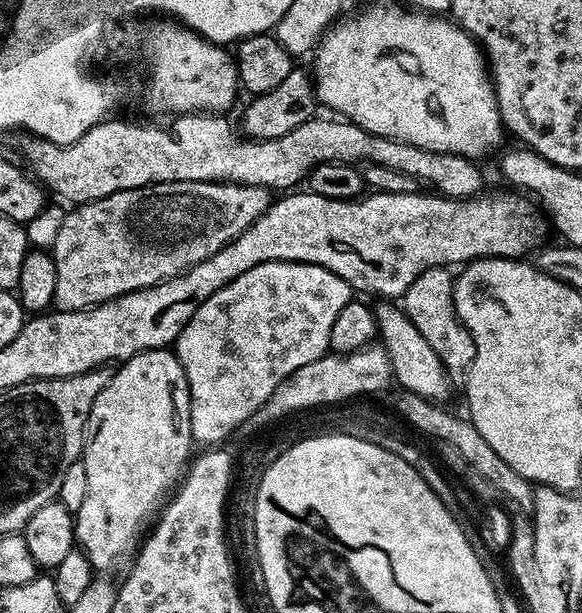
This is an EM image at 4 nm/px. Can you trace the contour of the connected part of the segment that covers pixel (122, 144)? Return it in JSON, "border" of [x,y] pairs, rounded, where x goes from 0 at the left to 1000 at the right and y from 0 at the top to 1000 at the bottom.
{"border":[[[323,183],[304,191],[306,196],[299,202],[299,215],[292,209],[277,209],[271,202],[229,202],[223,196],[196,196],[198,192],[184,192],[170,199],[165,206],[158,206],[143,222],[131,225],[131,232],[122,235],[91,235],[88,228],[77,228],[74,222],[53,222],[50,219],[38,219],[31,228],[31,248],[40,254],[43,272],[48,276],[53,287],[72,302],[81,315],[91,316],[95,313],[101,328],[112,330],[120,336],[132,336],[136,333],[149,333],[151,330],[165,330],[172,323],[186,323],[186,316],[199,316],[206,310],[227,310],[229,307],[254,307],[259,300],[280,300],[282,297],[323,297],[325,294],[359,294],[363,297],[393,297],[397,300],[424,300],[435,307],[460,307],[466,310],[505,310],[514,305],[512,300],[531,289],[533,279],[546,268],[557,264],[584,264],[586,268],[607,268],[610,271],[629,268],[651,268],[662,274],[680,277],[687,284],[701,284],[710,294],[723,297],[727,302],[741,300],[747,315],[771,320],[775,323],[806,323],[809,320],[823,318],[830,312],[828,307],[828,281],[821,276],[823,269],[816,263],[802,261],[797,254],[785,254],[784,251],[763,251],[761,248],[744,248],[734,241],[722,238],[708,238],[701,232],[687,232],[674,225],[660,225],[653,219],[639,219],[627,215],[619,206],[603,202],[593,192],[567,192],[574,196],[552,196],[541,192],[522,199],[515,206],[509,206],[502,212],[495,212],[495,219],[476,222],[474,225],[460,225],[459,228],[438,228],[424,225],[421,220],[411,219],[399,204],[388,197],[390,191],[381,186],[363,186],[357,183]]]}

